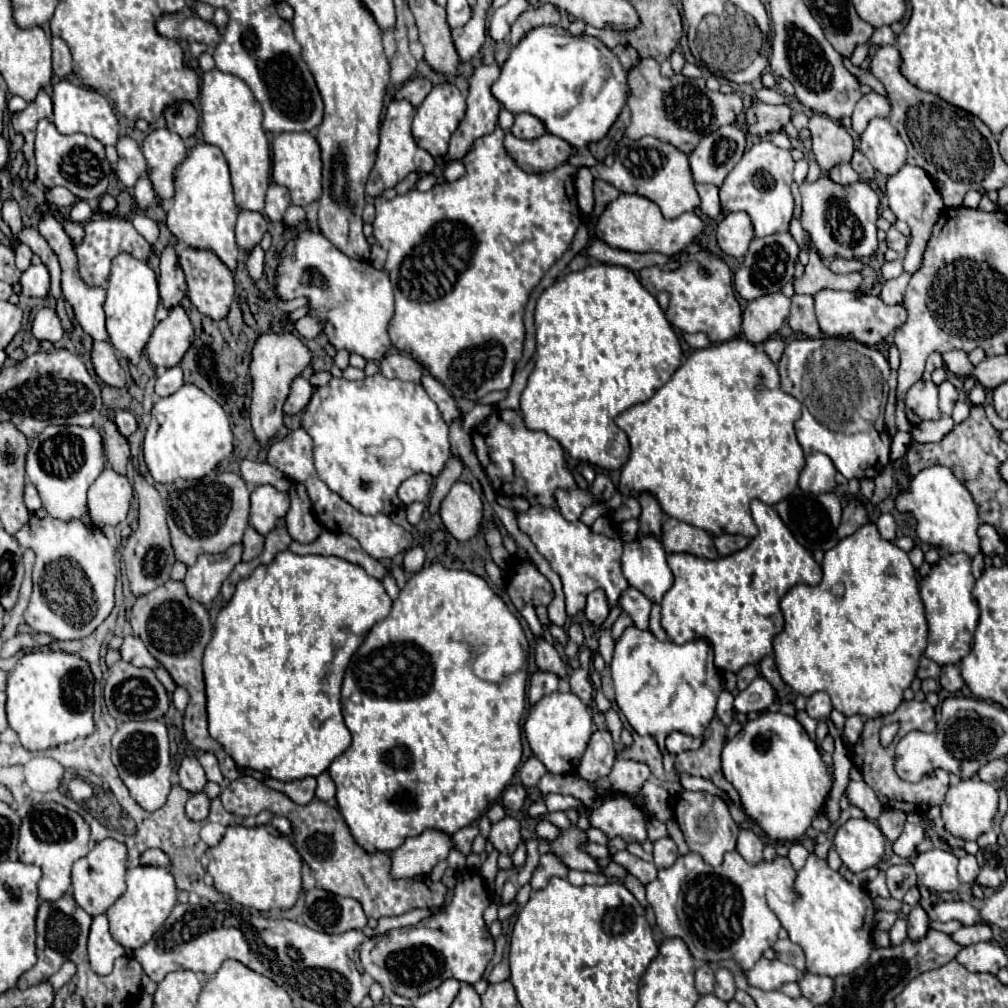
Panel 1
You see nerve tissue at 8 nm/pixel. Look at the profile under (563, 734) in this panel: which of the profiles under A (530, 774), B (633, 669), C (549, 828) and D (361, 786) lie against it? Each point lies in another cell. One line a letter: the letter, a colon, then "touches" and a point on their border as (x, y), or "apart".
A: touches (540, 761)
B: apart
C: apart
D: touches (521, 720)

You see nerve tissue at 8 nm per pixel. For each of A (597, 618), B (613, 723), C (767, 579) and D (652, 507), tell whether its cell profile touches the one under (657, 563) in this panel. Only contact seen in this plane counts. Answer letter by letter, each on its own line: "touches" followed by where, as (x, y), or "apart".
A: apart
B: apart
C: touches (673, 577)
D: touches (650, 534)

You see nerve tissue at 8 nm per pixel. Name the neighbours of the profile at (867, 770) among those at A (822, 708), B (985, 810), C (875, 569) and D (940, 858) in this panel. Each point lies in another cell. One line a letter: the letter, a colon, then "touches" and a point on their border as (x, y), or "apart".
A: apart
B: touches (945, 794)
C: touches (876, 716)
D: apart

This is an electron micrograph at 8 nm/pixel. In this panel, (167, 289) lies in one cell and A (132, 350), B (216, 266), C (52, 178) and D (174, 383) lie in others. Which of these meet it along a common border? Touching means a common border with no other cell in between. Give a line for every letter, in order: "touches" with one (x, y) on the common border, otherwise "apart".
A: touches (157, 286)
B: touches (182, 271)
C: apart
D: apart

